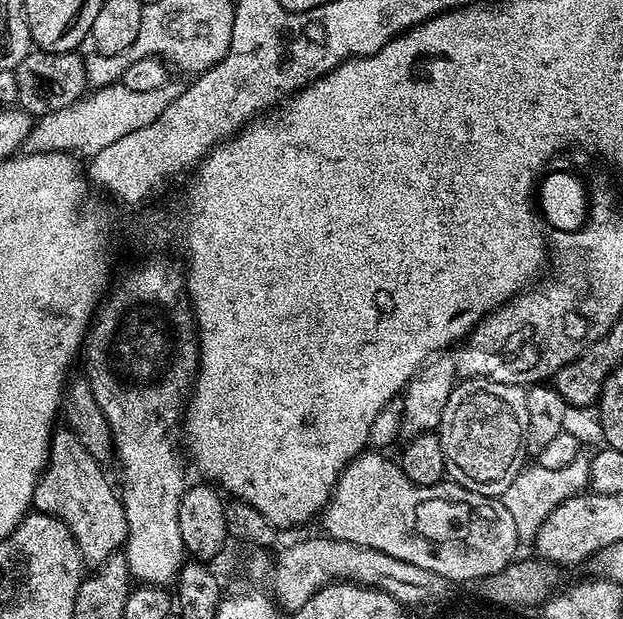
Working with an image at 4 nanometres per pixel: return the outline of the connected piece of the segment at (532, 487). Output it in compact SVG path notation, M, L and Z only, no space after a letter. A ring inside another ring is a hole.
M580 454L569 466L561 466L561 470L545 470L538 466L524 467L523 471L513 478L513 486L505 490L501 497L505 510L509 510L513 522L516 523L520 541L532 543L540 532L549 515L570 496L578 496L588 487L591 474L591 462L586 455Z

